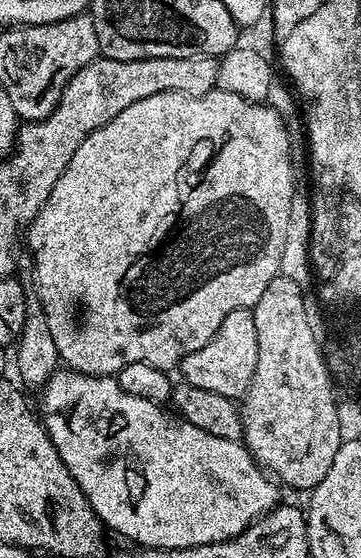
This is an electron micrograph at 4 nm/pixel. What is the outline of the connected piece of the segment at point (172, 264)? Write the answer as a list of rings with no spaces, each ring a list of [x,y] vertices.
[[[212,90],[203,96],[185,96],[182,92],[162,92],[141,102],[133,102],[126,110],[121,110],[105,126],[93,130],[77,154],[69,158],[69,166],[57,178],[45,206],[35,219],[26,225],[27,244],[35,255],[35,292],[39,305],[43,307],[57,342],[60,361],[70,371],[83,372],[86,376],[115,376],[125,366],[133,362],[145,362],[164,370],[178,369],[185,354],[201,350],[213,334],[225,322],[233,310],[254,309],[257,298],[265,294],[265,286],[280,275],[283,251],[287,248],[287,231],[291,228],[291,203],[295,200],[295,172],[291,169],[291,140],[283,120],[263,102],[248,102],[237,94]]]

